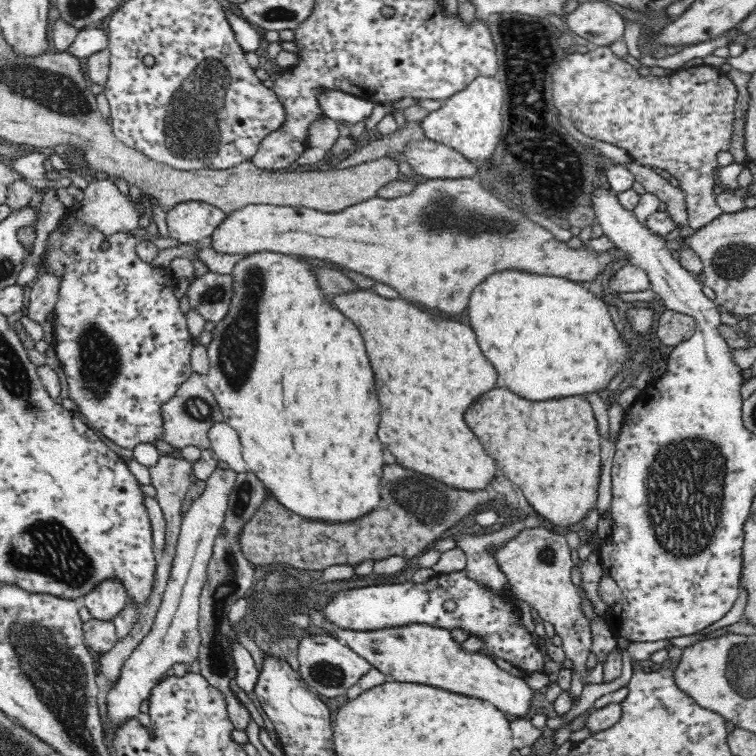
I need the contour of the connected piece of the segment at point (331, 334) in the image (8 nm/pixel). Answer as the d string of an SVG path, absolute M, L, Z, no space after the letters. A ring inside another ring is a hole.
M261 251L246 255L239 259L232 267L232 300L228 312L211 331L212 338L206 347L210 365L204 375L208 389L212 391L223 416L223 421L236 429L239 434L242 454L247 470L253 472L266 486L280 504L297 515L312 520L326 522L348 522L368 514L380 502L378 484L382 478L384 466L384 446L378 442L376 430L380 422L380 404L374 390L374 374L366 356L364 342L360 338L358 327L343 313L340 312L330 299L322 293L318 283L316 266L295 255L284 255L276 252Z

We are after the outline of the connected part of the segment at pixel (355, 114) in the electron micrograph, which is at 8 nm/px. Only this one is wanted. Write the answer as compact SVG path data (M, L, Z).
M320 88L316 94L316 101L326 116L336 121L345 120L352 124L368 118L374 108L371 100L364 100L333 88Z

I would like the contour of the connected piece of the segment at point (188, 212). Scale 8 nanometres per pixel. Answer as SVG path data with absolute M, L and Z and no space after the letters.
M200 201L178 203L166 214L169 236L181 244L208 241L226 214Z

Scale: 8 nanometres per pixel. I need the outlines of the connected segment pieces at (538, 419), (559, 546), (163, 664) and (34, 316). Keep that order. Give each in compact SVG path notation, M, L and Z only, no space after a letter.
M496 388L486 392L480 400L472 404L466 416L468 426L480 438L486 452L496 460L498 468L506 478L516 484L526 500L537 514L543 516L550 524L570 526L595 508L600 484L600 433L597 420L592 414L592 406L582 396L546 400L546 402L528 402L512 394L508 388Z
M536 527L522 528L520 532L516 532L504 544L494 546L492 555L494 555L500 571L506 575L509 584L508 588L512 590L516 598L527 602L530 608L536 610L539 618L553 625L555 634L562 638L561 646L565 653L565 658L572 661L570 669L581 676L582 684L602 684L602 666L588 667L586 665L586 657L591 651L592 633L590 632L590 623L588 623L589 617L584 617L582 610L580 610L578 587L570 581L570 572L574 568L574 562L570 559L570 551L564 535L553 533L543 527Z
M218 467L213 470L206 480L203 494L192 500L190 508L185 512L181 520L171 573L152 628L132 651L128 660L123 664L120 678L109 689L106 736L112 737L112 730L119 723L124 723L130 718L137 718L142 702L151 696L152 689L170 666L178 662L195 663L197 660L200 648L199 598L207 579L207 566L213 553L218 529L224 522L236 478L237 472L232 469Z
M48 270L36 278L34 287L30 290L28 300L28 316L34 321L44 324L46 315L55 309L59 297L62 275Z

